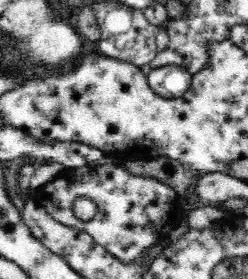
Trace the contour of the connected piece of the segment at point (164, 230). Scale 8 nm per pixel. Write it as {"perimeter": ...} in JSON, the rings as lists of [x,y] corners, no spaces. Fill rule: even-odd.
{"perimeter":[[[112,164],[64,168],[38,196],[56,221],[88,233],[96,243],[124,263],[136,259],[152,243],[165,240],[181,224],[184,207],[182,196],[168,185],[132,176]],[[79,198],[88,198],[96,204],[95,219],[85,221],[75,215],[73,208]]]}

